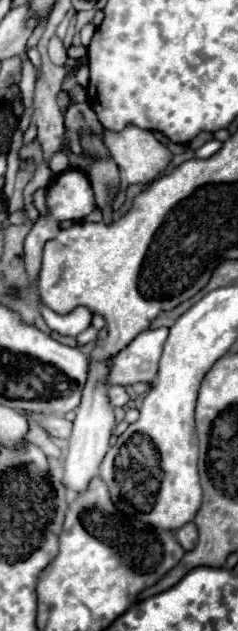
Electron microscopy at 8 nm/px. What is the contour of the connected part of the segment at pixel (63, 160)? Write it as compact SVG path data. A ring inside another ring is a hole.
M58 152L52 160L50 160L50 170L54 172L54 174L62 174L64 170L68 170L70 168L70 162L68 162L68 156L64 154L64 152Z

